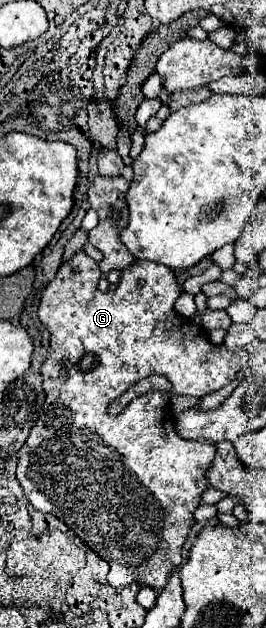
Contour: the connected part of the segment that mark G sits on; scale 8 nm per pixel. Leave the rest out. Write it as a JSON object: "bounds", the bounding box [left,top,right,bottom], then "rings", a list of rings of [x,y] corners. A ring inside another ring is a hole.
{"bounds":[16,251,250,591],"rings":[[[78,251],[60,265],[56,277],[42,291],[38,319],[50,333],[50,351],[42,363],[46,401],[20,449],[16,479],[36,511],[52,511],[94,553],[108,561],[108,583],[112,587],[138,583],[160,591],[170,571],[182,563],[180,551],[194,525],[200,495],[208,487],[206,471],[212,467],[216,451],[212,441],[188,441],[176,433],[170,397],[204,397],[222,389],[250,363],[250,355],[244,349],[214,345],[200,325],[176,315],[174,303],[180,297],[176,275],[168,267],[160,267],[160,263],[134,261],[132,267],[122,269],[122,277],[112,293],[100,293],[98,281],[98,263],[84,251]],[[148,375],[166,377],[170,389],[148,391],[132,399],[120,415],[108,415],[108,405]]]}

